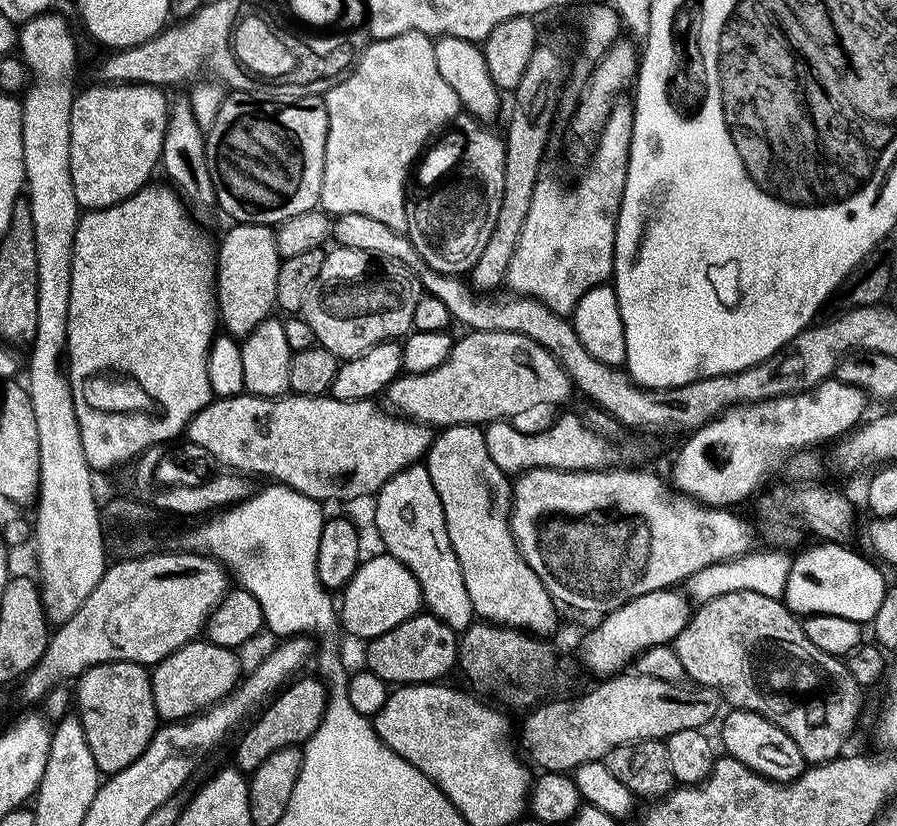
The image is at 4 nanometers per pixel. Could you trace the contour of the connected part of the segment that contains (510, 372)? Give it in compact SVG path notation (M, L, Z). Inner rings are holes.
M474 332L463 333L461 340L453 343L450 354L442 366L426 370L422 374L401 374L386 389L387 407L417 425L433 424L433 429L448 428L451 424L478 424L487 426L494 420L512 420L524 416L552 400L552 368L554 361L550 350L526 334L513 332Z

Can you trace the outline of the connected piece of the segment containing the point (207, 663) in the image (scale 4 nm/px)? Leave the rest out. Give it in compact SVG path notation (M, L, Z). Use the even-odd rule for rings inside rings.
M195 640L155 665L150 680L159 719L168 722L188 719L224 699L242 676L237 656L235 649L214 646L207 640Z

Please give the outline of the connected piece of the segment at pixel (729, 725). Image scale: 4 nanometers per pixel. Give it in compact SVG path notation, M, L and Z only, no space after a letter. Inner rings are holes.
M749 710L730 713L720 728L720 740L724 743L723 751L727 755L742 762L758 775L767 780L776 780L779 784L789 784L798 779L806 767L806 757L802 750L798 750L794 738L790 738L786 730L778 730L778 726L762 718L762 714L754 714Z

